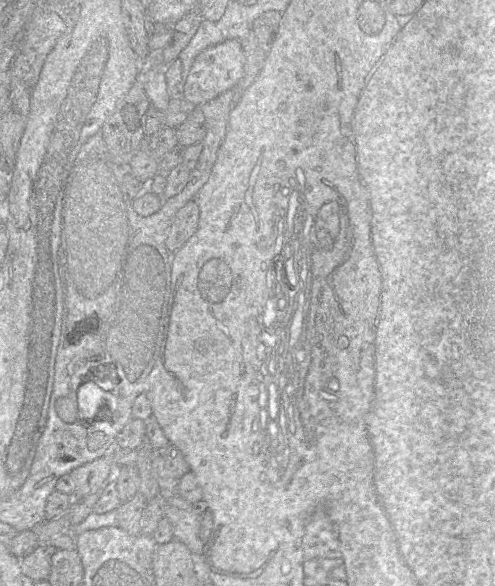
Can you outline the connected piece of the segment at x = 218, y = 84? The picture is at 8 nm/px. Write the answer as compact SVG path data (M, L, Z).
M235 39L203 50L195 59L184 86L184 98L199 107L234 88L244 74L244 53L241 42Z

